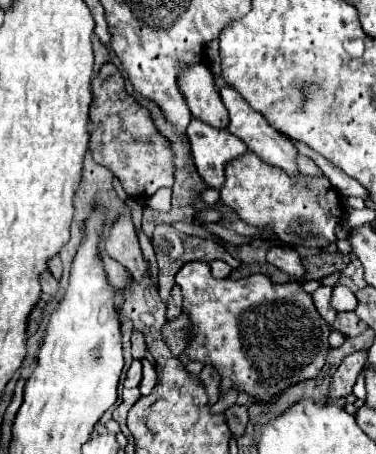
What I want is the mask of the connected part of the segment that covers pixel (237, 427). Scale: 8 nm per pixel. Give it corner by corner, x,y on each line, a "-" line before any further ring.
231,405
227,411
227,423
229,423
229,429
235,437
239,437
243,431
245,431
245,425
247,425
247,407
245,405

